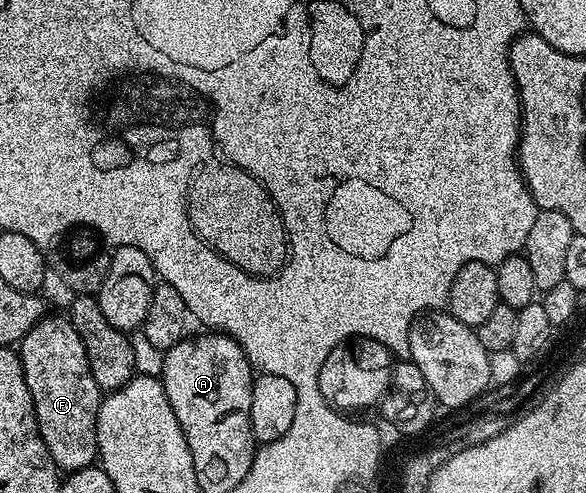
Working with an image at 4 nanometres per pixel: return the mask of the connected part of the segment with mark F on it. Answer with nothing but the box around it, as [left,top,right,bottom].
[20,315,104,474]

